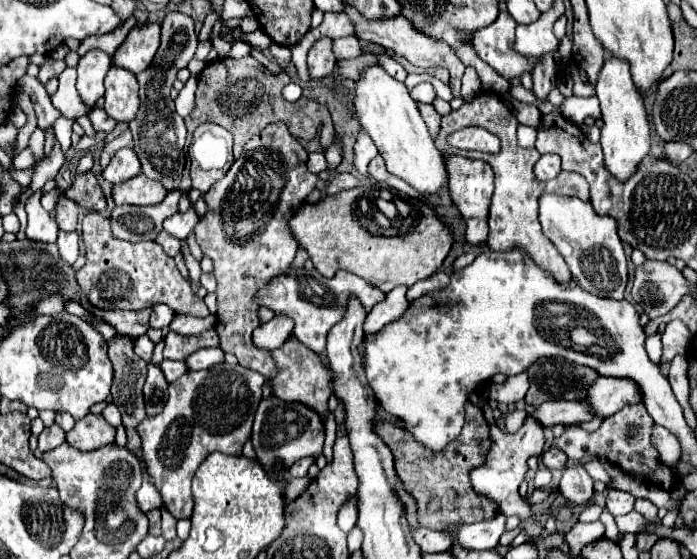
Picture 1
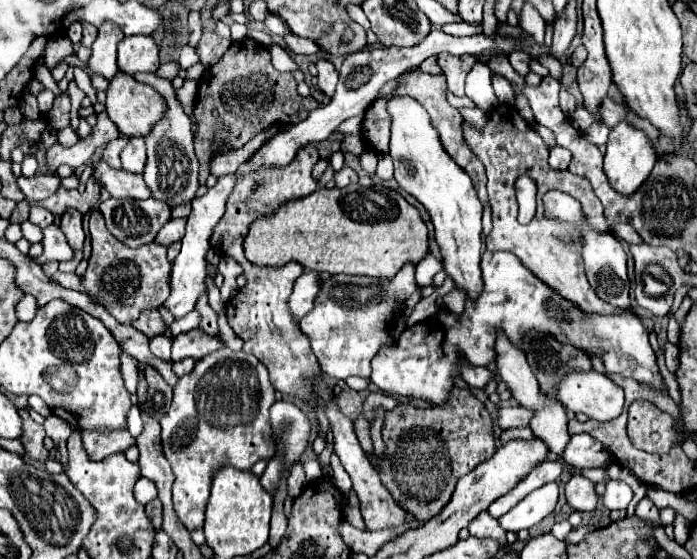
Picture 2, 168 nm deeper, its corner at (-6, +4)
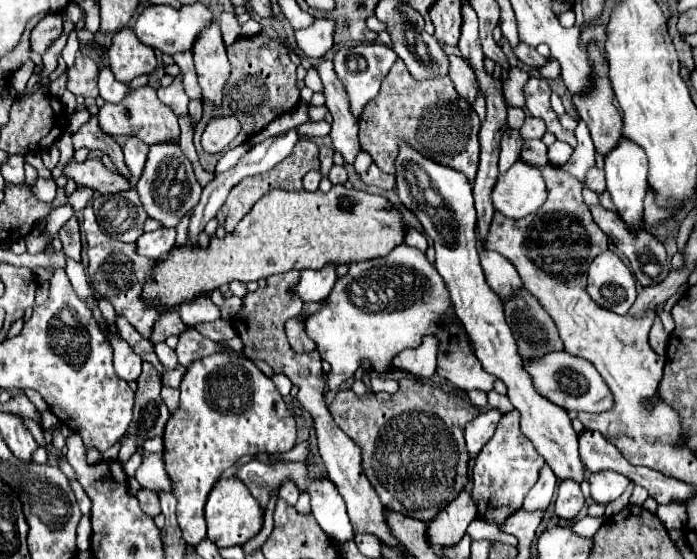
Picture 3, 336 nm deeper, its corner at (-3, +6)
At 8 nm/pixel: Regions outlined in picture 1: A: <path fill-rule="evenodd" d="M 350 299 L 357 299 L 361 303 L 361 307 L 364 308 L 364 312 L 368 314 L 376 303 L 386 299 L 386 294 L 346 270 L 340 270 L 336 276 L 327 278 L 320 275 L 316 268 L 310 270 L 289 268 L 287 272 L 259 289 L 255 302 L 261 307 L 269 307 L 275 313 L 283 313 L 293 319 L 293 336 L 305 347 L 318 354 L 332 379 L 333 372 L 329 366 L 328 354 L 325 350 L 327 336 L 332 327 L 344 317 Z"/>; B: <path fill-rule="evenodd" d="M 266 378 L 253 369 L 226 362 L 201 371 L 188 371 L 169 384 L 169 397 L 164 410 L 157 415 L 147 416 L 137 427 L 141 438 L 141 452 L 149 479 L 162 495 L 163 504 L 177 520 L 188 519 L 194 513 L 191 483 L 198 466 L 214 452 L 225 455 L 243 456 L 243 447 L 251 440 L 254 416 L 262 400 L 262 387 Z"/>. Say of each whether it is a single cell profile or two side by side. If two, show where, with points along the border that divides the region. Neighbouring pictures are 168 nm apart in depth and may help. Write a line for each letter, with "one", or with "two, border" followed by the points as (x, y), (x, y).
A: one
B: one

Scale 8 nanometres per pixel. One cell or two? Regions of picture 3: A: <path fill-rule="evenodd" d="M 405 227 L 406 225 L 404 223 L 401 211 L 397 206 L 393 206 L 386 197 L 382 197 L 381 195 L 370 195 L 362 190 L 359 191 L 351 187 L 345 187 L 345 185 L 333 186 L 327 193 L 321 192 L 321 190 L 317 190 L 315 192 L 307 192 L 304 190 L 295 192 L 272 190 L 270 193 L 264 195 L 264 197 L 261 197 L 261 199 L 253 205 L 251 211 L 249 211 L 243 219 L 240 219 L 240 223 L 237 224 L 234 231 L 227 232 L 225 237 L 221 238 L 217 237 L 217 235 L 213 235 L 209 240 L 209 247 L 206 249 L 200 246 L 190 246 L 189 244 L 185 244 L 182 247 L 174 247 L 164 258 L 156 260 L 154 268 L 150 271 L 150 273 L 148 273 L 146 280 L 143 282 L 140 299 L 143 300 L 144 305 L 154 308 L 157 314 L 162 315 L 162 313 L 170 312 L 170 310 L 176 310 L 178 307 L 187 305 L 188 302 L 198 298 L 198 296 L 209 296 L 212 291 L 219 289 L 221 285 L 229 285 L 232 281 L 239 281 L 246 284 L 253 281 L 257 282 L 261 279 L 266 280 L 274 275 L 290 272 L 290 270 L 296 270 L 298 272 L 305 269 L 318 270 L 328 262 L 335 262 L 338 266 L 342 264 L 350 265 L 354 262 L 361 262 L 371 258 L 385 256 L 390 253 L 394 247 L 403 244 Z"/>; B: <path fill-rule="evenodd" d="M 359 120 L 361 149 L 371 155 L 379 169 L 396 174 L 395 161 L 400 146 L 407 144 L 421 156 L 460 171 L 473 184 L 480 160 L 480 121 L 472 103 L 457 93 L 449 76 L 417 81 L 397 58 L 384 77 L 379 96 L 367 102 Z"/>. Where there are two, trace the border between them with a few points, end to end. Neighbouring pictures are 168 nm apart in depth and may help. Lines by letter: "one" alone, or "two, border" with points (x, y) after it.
A: one
B: one

